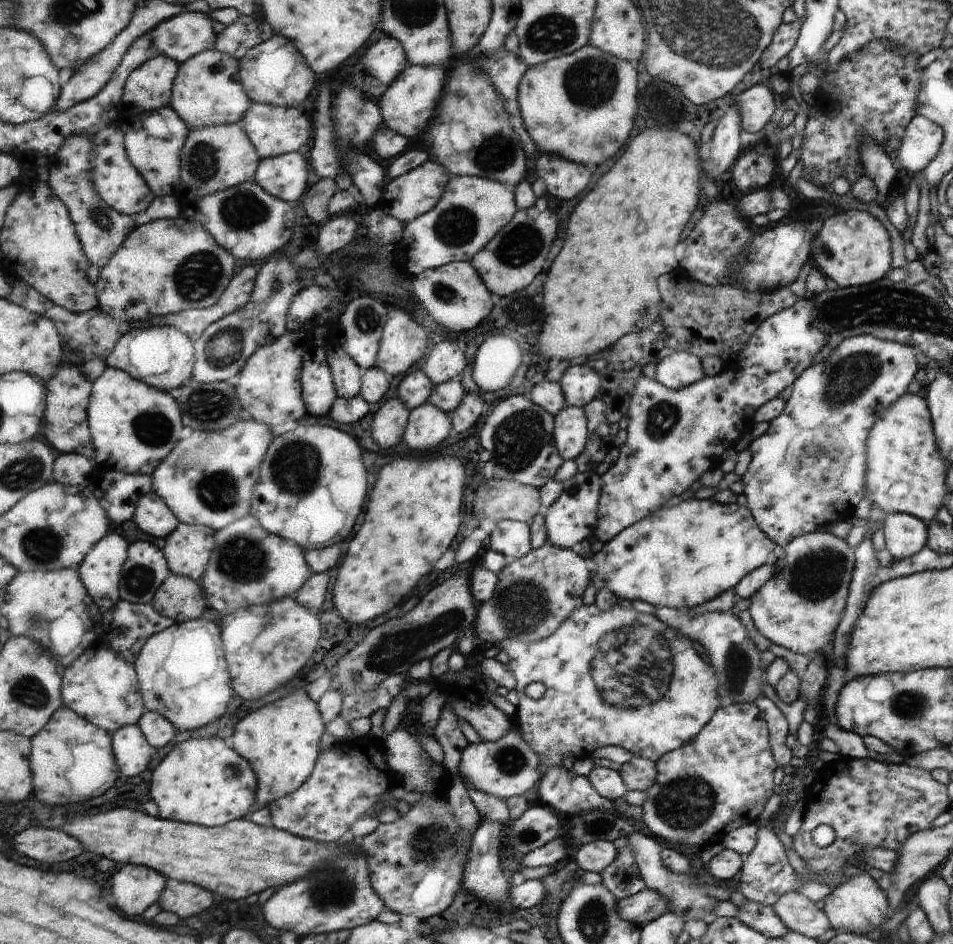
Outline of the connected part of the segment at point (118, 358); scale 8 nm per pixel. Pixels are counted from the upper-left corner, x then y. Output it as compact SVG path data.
M147 326L123 332L121 340L117 342L111 356L107 356L109 368L121 368L135 376L137 380L143 380L159 390L177 390L183 384L187 384L195 374L195 342L189 334L181 332L173 326Z

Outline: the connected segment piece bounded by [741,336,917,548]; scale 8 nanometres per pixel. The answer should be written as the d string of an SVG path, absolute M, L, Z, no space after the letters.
M851 336L851 338L845 338L843 342L839 342L825 360L817 362L815 366L811 366L809 370L801 372L801 376L797 378L795 386L791 386L791 396L787 398L785 402L785 408L783 412L773 418L769 422L769 428L767 432L757 438L757 440L751 440L749 444L749 450L751 450L751 462L745 470L745 474L741 476L741 486L743 486L743 496L741 496L741 502L751 510L757 526L767 534L767 538L771 538L775 544L779 544L781 548L785 548L791 540L803 536L803 534L811 534L815 530L823 530L827 528L829 524L833 522L851 522L853 518L853 510L855 510L855 504L861 500L863 496L863 472L867 472L867 434L871 430L871 426L875 424L877 420L877 414L881 414L893 400L897 400L899 396L903 396L907 384L911 382L913 374L915 374L917 366L915 366L915 358L913 358L913 350L909 350L909 344L907 342L901 342L901 340L895 340L895 342L889 342L889 340L879 340L875 336Z

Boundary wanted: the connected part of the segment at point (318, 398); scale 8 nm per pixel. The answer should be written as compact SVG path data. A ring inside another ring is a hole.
M305 358L303 394L311 416L329 416L335 408L335 402L339 400L339 388L335 384L333 368Z

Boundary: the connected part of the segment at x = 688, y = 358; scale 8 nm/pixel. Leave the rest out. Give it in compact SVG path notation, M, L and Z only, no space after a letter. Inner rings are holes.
M673 352L655 364L655 382L671 390L691 386L701 378L705 378L705 374L701 372L699 360L689 352Z

